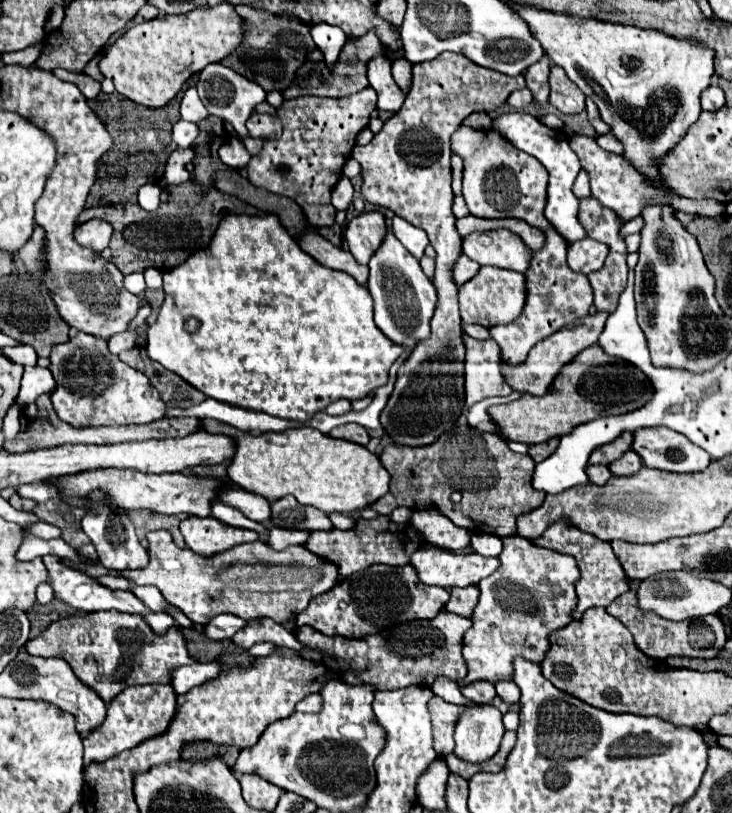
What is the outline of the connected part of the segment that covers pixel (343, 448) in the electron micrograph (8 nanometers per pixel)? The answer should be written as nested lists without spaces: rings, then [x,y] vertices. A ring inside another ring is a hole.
[[[227,425],[224,434],[238,437],[236,439],[238,449],[232,459],[232,465],[228,467],[228,477],[238,487],[242,487],[250,493],[256,493],[268,501],[276,501],[286,495],[294,495],[298,499],[298,503],[312,505],[312,507],[324,511],[326,515],[330,515],[330,513],[352,515],[362,509],[368,509],[372,503],[376,503],[382,495],[388,493],[388,485],[390,485],[388,471],[380,463],[378,455],[370,453],[364,445],[342,441],[342,439],[332,439],[310,427],[290,429],[284,433],[262,433],[256,437],[256,435],[250,435],[248,432]]]

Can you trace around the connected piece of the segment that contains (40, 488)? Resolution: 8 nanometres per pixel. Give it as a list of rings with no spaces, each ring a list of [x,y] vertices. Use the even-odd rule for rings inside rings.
[[[32,483],[32,485],[24,485],[24,487],[18,487],[16,491],[18,491],[18,495],[20,495],[20,497],[34,499],[36,503],[42,503],[46,497],[54,497],[54,495],[56,495],[56,489],[46,487],[44,483]]]

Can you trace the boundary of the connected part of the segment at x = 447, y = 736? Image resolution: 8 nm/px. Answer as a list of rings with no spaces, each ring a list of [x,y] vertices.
[[[440,697],[430,699],[428,703],[430,715],[432,715],[432,733],[434,733],[434,749],[440,757],[446,757],[454,751],[454,729],[456,719],[468,709],[466,705],[454,705],[446,703]]]

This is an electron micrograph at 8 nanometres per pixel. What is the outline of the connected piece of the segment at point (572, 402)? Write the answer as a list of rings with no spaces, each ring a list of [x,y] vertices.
[[[592,345],[578,353],[572,363],[568,363],[560,371],[548,395],[534,397],[526,393],[512,403],[490,407],[488,413],[506,439],[536,445],[552,437],[568,435],[574,427],[596,417],[624,415],[644,407],[644,403],[652,399],[652,383],[648,383],[648,377],[638,367],[632,367],[626,361],[604,363],[604,359],[606,355],[604,351],[600,351],[600,345]]]

